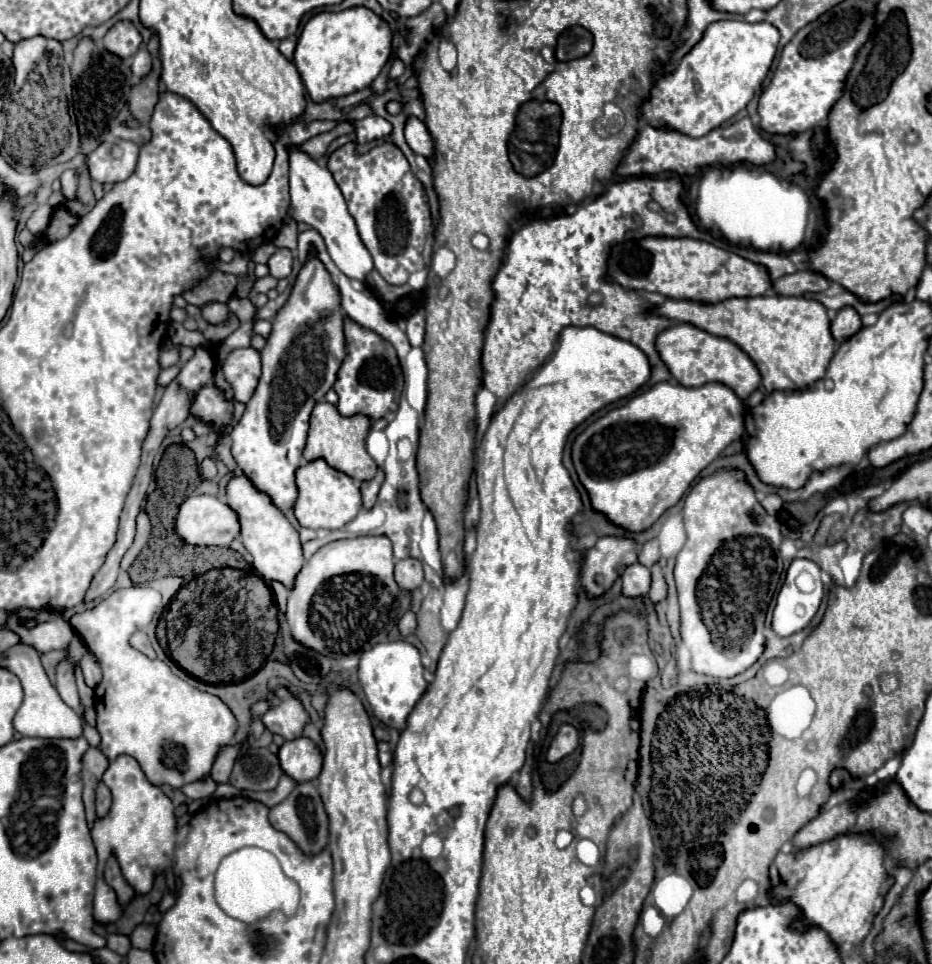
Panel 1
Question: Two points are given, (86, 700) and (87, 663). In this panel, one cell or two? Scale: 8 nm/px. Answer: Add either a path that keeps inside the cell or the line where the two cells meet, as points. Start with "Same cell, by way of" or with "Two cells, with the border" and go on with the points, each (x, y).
Two cells, with the border (78, 663), (78, 667), (80, 667), (80, 669), (82, 670), (84, 676), (85, 684), (89, 686), (89, 688), (94, 689)

